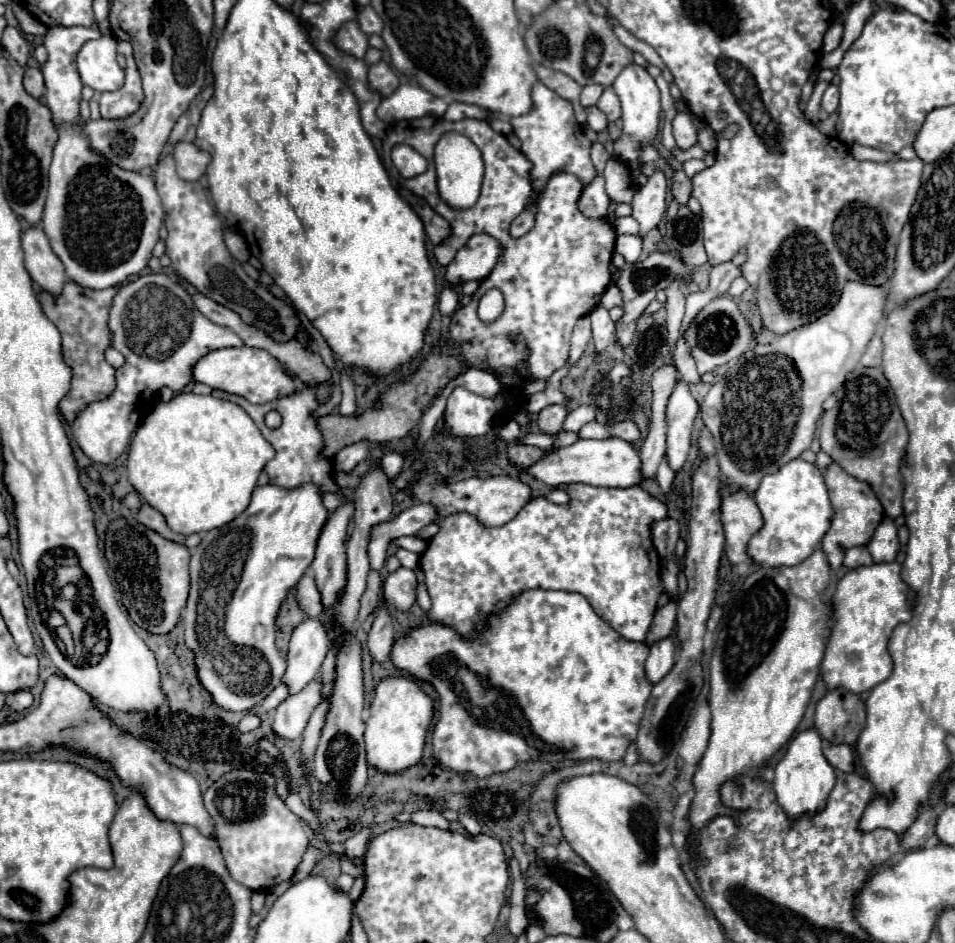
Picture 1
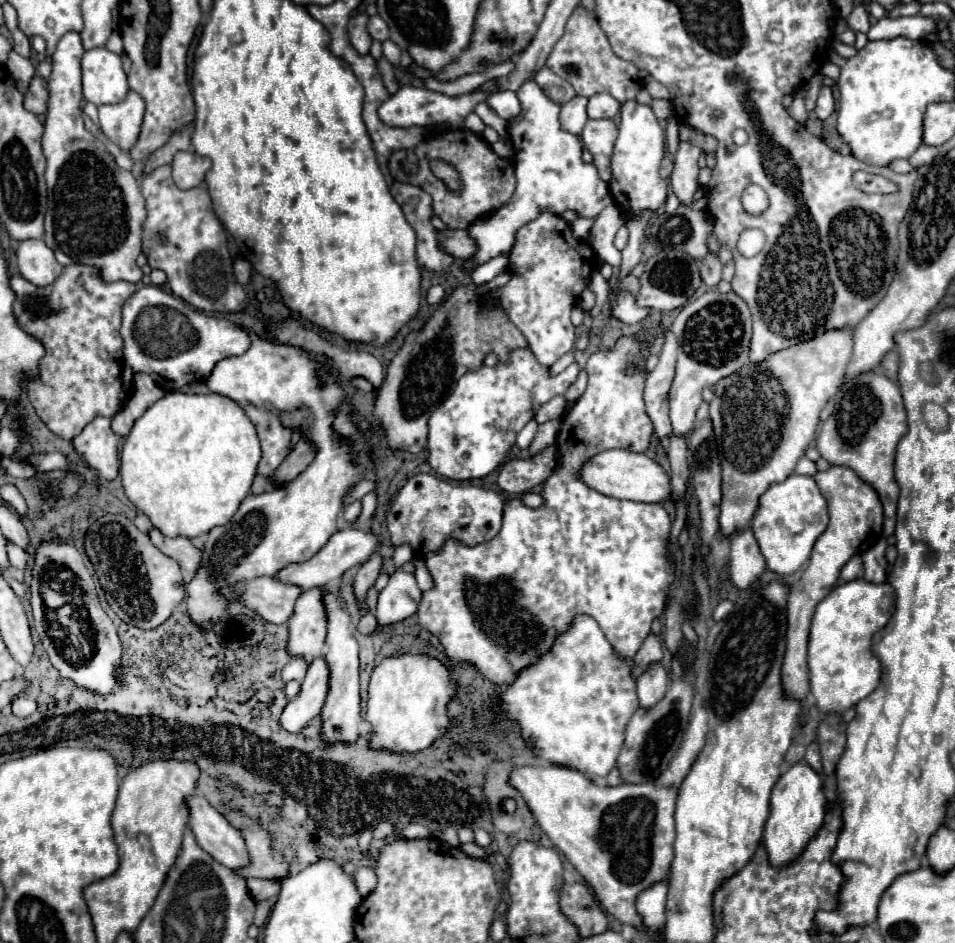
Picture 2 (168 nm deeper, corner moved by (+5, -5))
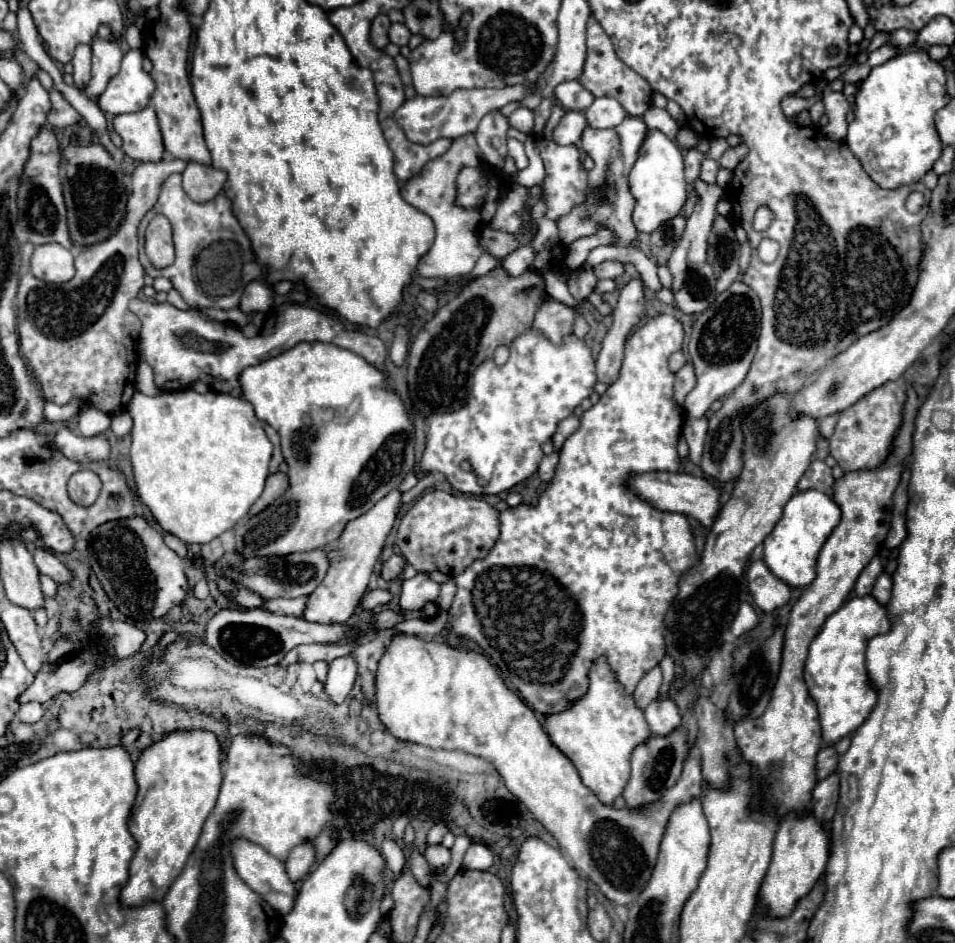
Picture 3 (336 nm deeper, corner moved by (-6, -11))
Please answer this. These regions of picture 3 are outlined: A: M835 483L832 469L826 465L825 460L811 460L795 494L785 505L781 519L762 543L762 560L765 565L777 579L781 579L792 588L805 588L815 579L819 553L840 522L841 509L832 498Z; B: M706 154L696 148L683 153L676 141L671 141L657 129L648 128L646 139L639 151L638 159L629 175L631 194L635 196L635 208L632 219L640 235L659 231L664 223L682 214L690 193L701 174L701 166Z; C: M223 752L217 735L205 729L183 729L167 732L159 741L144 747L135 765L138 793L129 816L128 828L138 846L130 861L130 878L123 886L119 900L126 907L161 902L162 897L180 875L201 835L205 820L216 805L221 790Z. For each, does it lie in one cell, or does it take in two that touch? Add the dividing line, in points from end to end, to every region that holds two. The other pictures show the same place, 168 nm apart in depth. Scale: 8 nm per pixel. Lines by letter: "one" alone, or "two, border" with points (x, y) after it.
A: two, border (796, 492), (812, 488), (820, 490), (831, 497)
B: two, border (684, 153), (684, 179), (690, 187)
C: one

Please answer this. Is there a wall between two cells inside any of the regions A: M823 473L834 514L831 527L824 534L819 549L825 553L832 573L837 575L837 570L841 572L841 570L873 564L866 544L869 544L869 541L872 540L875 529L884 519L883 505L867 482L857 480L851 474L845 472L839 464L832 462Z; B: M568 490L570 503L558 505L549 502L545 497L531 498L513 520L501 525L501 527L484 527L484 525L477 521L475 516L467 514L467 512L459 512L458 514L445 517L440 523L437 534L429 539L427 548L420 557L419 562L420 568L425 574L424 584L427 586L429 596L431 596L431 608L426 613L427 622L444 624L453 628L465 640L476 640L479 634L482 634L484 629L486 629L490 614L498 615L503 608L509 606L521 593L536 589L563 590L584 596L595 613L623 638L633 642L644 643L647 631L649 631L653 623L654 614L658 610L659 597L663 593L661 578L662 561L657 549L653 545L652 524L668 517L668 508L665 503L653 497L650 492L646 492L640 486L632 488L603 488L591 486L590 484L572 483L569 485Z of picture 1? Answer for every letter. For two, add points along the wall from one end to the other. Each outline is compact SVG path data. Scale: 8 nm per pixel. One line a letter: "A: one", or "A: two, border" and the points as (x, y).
A: two, border (865, 545), (851, 547), (844, 554), (841, 565), (843, 569)
B: one

